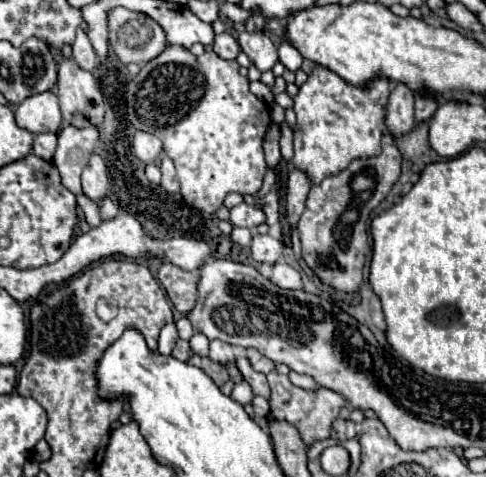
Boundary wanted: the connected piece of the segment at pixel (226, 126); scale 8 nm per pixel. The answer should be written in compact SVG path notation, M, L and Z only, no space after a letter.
M166 47L128 83L126 109L128 121L136 129L162 139L164 151L176 167L180 195L190 207L202 213L216 213L230 191L246 195L256 193L262 187L262 179L266 173L262 143L272 121L268 105L260 101L254 93L250 93L248 79L238 73L236 61L224 61L214 51L206 51L202 57L194 57L182 47Z

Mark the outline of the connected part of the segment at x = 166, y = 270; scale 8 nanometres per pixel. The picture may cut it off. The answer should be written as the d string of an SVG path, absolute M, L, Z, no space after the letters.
M162 263L158 271L158 279L162 287L166 289L166 295L170 297L172 305L180 313L190 313L196 297L198 297L198 273L196 271L182 271L180 267L174 267L172 263Z

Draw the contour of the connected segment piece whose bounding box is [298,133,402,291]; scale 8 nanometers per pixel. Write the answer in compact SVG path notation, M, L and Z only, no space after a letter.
M386 133L382 137L382 153L370 159L350 163L346 171L326 177L320 185L312 185L306 201L306 211L300 217L298 233L302 243L302 259L308 267L330 287L338 291L358 291L362 283L362 269L368 253L366 221L400 177L402 155Z

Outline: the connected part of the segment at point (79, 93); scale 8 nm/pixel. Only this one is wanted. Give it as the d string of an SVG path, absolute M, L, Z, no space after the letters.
M62 59L58 67L58 85L56 97L60 99L60 111L66 123L84 129L84 127L98 127L104 121L104 95L94 79L92 73L82 71L74 59Z

